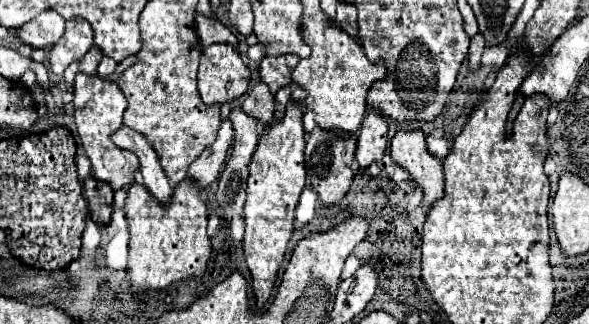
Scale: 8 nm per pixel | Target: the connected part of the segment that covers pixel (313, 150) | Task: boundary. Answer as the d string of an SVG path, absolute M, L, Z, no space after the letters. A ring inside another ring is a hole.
M313 129L307 137L305 147L305 165L307 165L307 185L311 185L319 199L327 205L339 203L347 193L353 179L353 159L355 159L355 135L353 137L337 137L337 133L329 133L327 129Z

